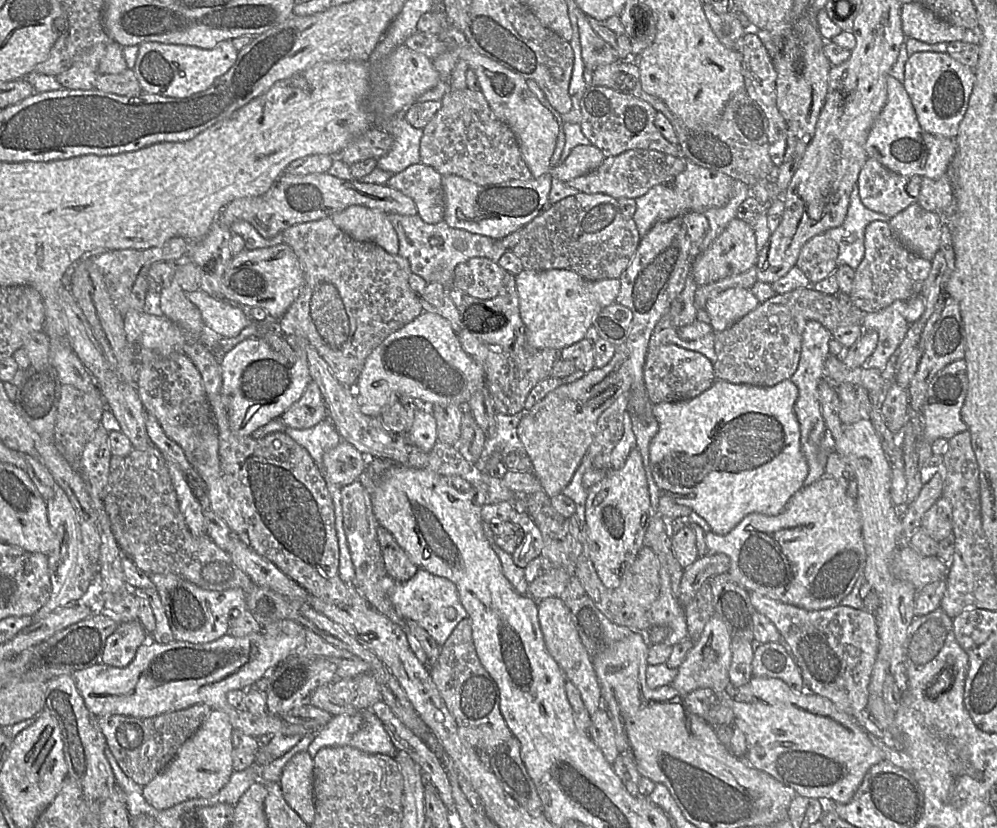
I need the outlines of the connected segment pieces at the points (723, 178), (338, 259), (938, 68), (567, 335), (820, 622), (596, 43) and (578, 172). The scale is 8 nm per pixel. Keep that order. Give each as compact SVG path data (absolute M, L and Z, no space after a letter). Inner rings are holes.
M688 162L686 168L671 183L655 185L646 194L635 199L636 211L632 220L641 236L644 236L657 222L670 220L690 211L703 213L708 228L699 248L702 253L736 217L739 206L750 196L751 186L735 181L719 171Z
M331 217L290 226L282 232L282 235L282 243L289 245L300 260L304 274L304 283L292 304L278 319L280 333L285 337L295 336L305 339L307 343L314 347L318 354L327 362L335 378L343 386L353 387L362 371L365 360L372 350L382 343L390 334L413 321L425 311L424 302L422 301L421 297L414 290L412 290L409 285L409 278L412 274L409 261L400 255L393 255L386 252L382 247L375 243L360 242L353 239L340 228L338 228L333 223Z
M916 52L910 55L902 80L923 130L946 138L955 138L967 110L974 82L974 69L953 59L946 52Z
M524 269L515 281L527 343L535 349L555 349L558 353L585 339L594 318L616 300L620 290L619 278L590 281L566 269Z
M750 591L750 599L756 611L759 614L762 614L766 618L768 618L780 632L782 637L781 642L783 642L787 646L787 648L793 655L797 665L800 668L804 683L806 685L806 691L828 698L837 706L838 709L855 717L856 714L860 713L863 709L867 707L868 688L871 680L872 669L875 661L877 660L877 656L879 652L879 636L878 636L877 622L872 612L869 612L865 609L855 609L848 606L837 606L824 610L809 611L788 603L784 603L780 600L773 599L769 596L762 595L755 591Z
M587 15L577 16L582 59L591 73L600 65L615 63L619 60L617 51L596 34L587 20Z
M578 145L563 162L552 166L549 174L566 182L595 170L604 159L604 154L596 146Z

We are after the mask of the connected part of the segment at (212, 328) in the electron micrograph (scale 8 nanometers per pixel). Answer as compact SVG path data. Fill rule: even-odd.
M203 291L186 293L199 309L207 330L220 337L237 337L242 330L255 323L240 306L218 299Z

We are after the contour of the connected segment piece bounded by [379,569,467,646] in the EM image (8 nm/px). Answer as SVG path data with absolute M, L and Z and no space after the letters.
M419 569L405 582L398 582L386 574L380 577L379 584L388 595L397 615L424 628L440 646L447 641L458 623L467 618L467 611L460 602L457 587L447 578Z

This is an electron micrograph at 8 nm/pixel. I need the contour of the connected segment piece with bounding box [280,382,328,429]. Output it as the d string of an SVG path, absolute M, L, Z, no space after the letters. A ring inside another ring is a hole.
M310 382L301 398L290 406L281 420L292 429L306 429L328 419L327 408L318 385Z

